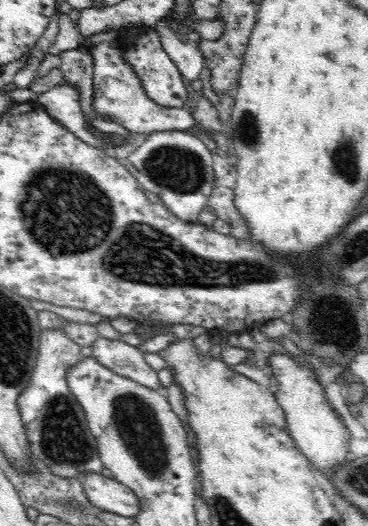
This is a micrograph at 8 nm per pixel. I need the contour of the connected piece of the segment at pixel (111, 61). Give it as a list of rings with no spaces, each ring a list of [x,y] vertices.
[[[110,30],[96,33],[90,39],[86,39],[90,45],[96,45],[96,47],[84,47],[84,49],[90,51],[93,59],[93,104],[98,117],[119,123],[128,131],[142,135],[148,135],[154,130],[191,130],[197,126],[192,113],[186,107],[162,107],[148,99],[141,81],[123,59],[123,51],[121,51],[123,47],[119,37],[119,31]]]

